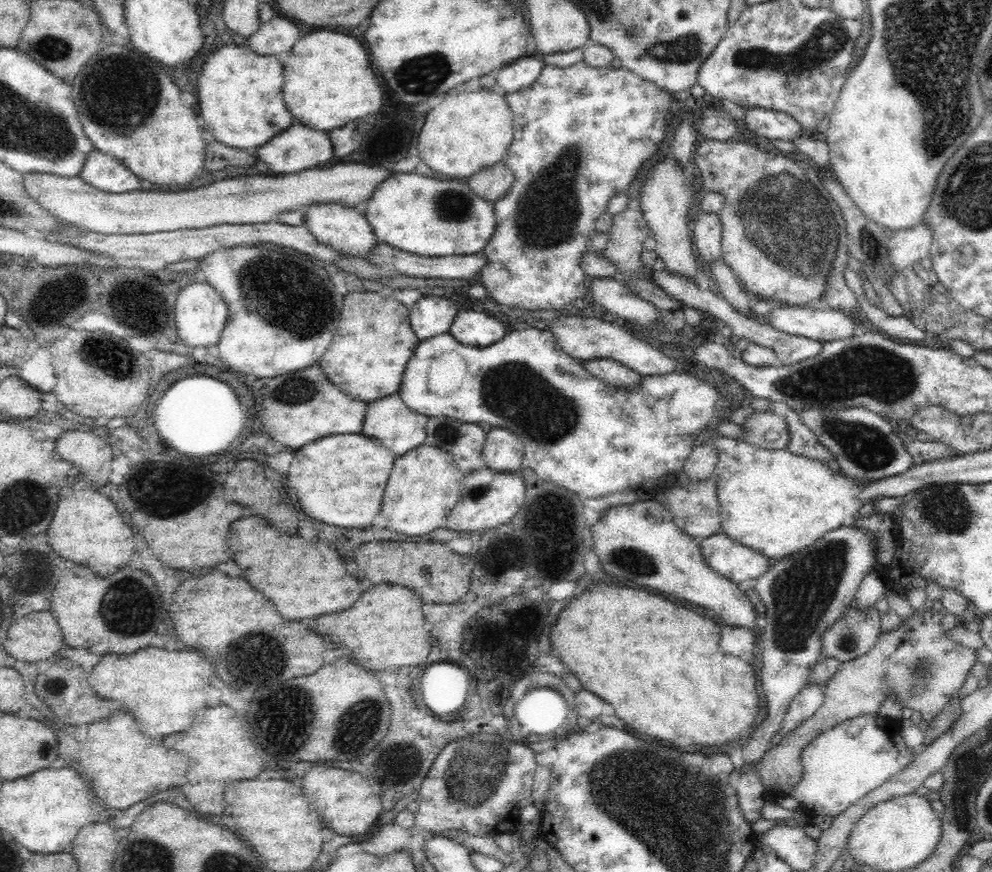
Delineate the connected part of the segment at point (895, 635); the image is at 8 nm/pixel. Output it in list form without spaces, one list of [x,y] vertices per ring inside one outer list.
[[[933,609],[914,611],[909,617],[901,619],[896,630],[881,633],[866,654],[842,663],[826,683],[822,706],[808,720],[796,726],[791,734],[782,738],[778,745],[770,748],[756,764],[768,799],[776,802],[779,797],[786,796],[785,788],[801,779],[802,749],[818,734],[849,718],[879,712],[884,698],[890,694],[895,694],[902,706],[922,714],[922,726],[925,727],[950,702],[950,698],[957,695],[976,664],[976,650],[964,647],[946,635],[956,626],[964,628],[964,618],[962,615],[956,617],[946,609],[941,612],[934,612]]]

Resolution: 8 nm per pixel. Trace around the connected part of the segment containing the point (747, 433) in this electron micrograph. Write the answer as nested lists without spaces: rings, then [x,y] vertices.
[[[773,409],[754,411],[741,424],[741,428],[742,437],[739,438],[740,440],[765,450],[787,449],[788,442],[790,442],[788,423]]]

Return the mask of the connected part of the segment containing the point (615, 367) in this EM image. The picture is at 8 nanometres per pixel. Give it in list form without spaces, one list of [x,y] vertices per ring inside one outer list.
[[[592,358],[588,362],[582,362],[582,365],[591,375],[616,388],[636,390],[642,384],[641,374],[609,358]]]

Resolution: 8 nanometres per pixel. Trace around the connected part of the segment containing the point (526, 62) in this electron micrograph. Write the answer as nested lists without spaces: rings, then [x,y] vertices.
[[[530,52],[524,57],[513,60],[510,64],[499,68],[494,76],[497,80],[496,88],[503,93],[518,92],[536,82],[544,62],[540,55]]]

